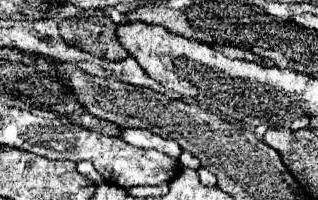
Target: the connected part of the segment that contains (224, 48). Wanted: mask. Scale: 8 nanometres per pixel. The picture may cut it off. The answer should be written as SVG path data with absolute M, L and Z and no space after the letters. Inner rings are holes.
M212 45L212 47L220 53L224 53L230 59L246 59L246 61L256 61L260 65L268 65L268 59L258 57L258 55L254 55L254 53L250 53L248 49L242 49L242 47L232 47L232 45Z

